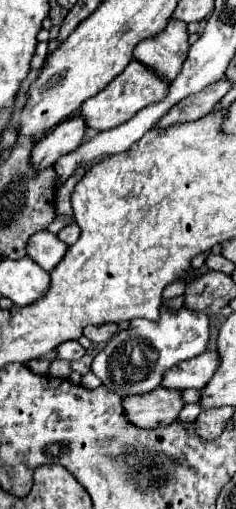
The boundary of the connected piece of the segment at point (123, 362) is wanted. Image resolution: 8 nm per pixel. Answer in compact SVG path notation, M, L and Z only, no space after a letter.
M162 304L160 320L134 320L128 324L126 330L120 330L104 350L98 352L98 356L92 362L92 372L102 380L102 384L120 394L146 394L160 386L162 374L166 368L176 366L182 360L194 358L196 354L202 354L208 344L208 316L192 312L188 308L180 308L178 312L168 312L168 308Z

